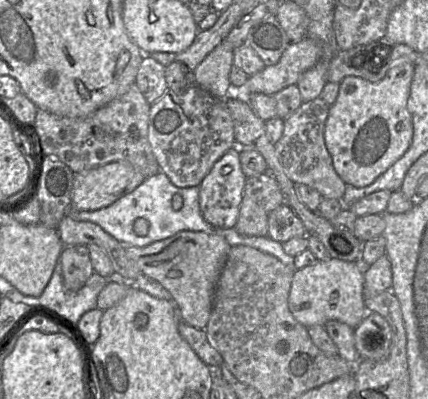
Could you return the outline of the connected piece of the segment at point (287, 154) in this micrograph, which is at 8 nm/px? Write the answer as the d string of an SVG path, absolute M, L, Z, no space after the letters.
M321 97L303 102L294 113L284 119L283 134L274 146L287 176L295 184L310 186L324 198L342 200L346 183L336 172L325 144L324 131L329 109L330 106Z

